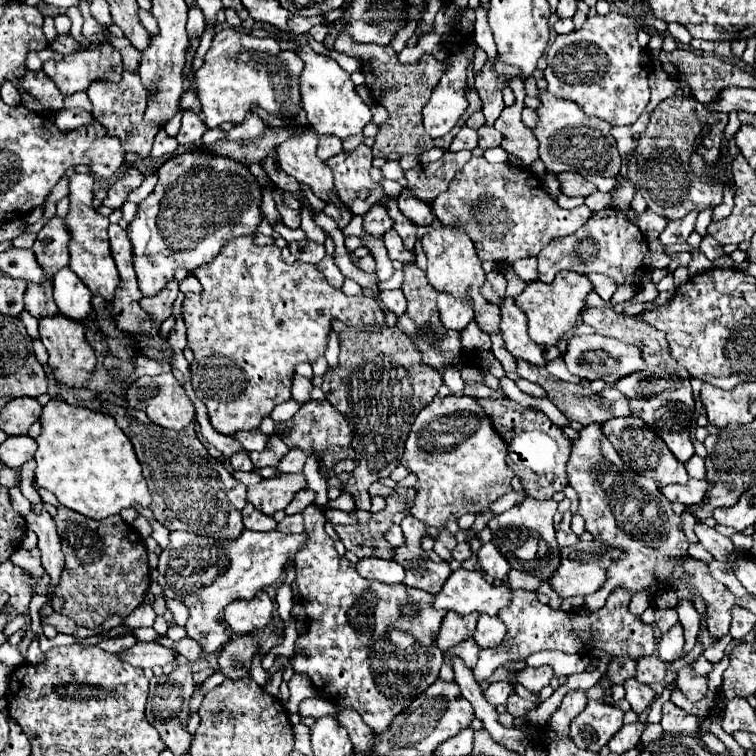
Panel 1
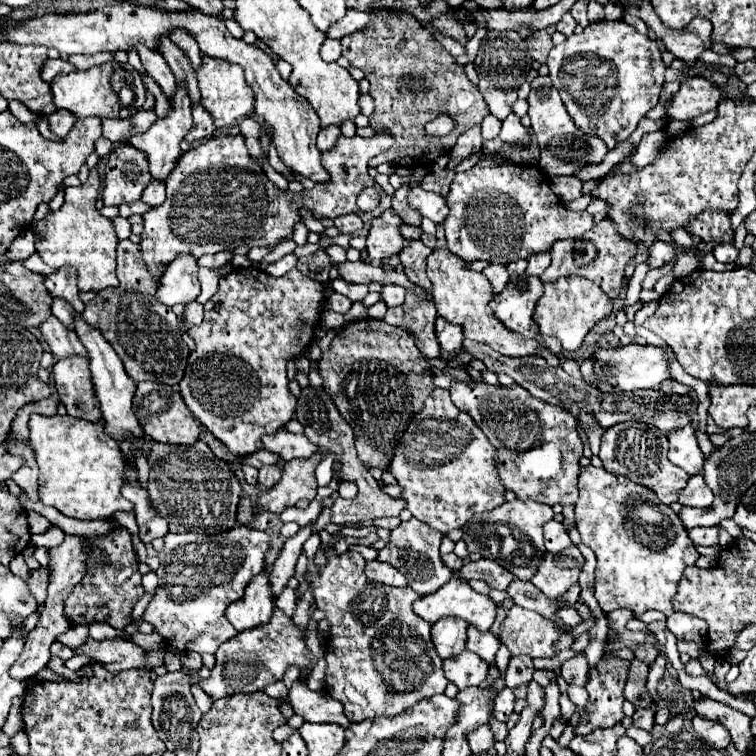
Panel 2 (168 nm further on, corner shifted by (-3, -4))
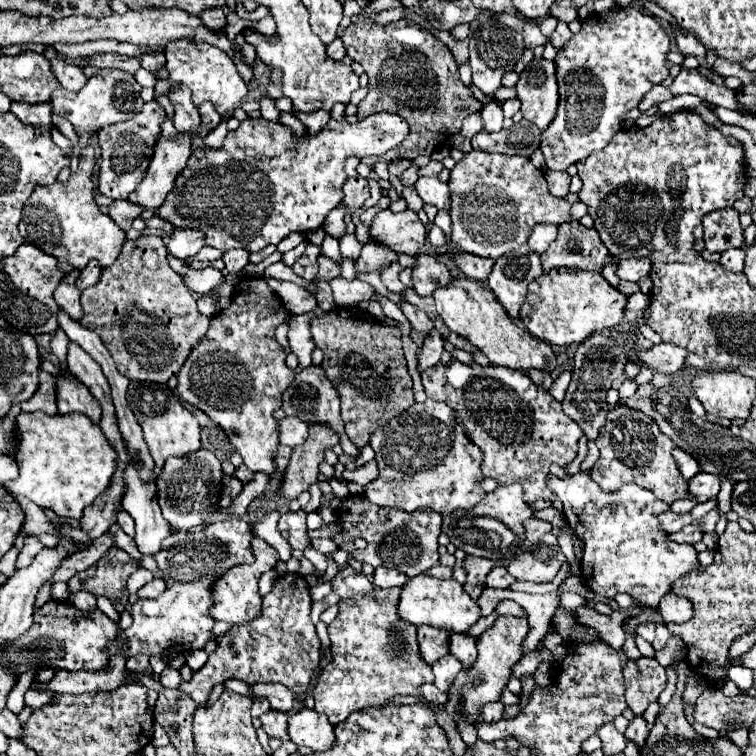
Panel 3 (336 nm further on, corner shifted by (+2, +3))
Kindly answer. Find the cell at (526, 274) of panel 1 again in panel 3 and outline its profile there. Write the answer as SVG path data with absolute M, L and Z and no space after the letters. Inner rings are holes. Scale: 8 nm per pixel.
M535 224L531 236L529 236L529 246L535 252L545 252L549 248L549 244L557 238L557 226L553 224Z

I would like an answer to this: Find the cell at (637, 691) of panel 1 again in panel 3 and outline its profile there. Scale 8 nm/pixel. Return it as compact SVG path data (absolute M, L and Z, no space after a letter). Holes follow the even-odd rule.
M635 716L635 720L629 722L629 728L625 730L625 738L631 740L633 744L637 744L639 748L645 744L647 734L649 734L649 728L647 728L647 722L643 716Z

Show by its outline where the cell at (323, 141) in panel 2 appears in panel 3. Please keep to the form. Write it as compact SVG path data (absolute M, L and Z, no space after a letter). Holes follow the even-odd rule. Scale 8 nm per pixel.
M317 110L317 112L295 112L295 116L305 124L305 128L309 130L309 134L317 134L329 120L329 112L327 110Z

